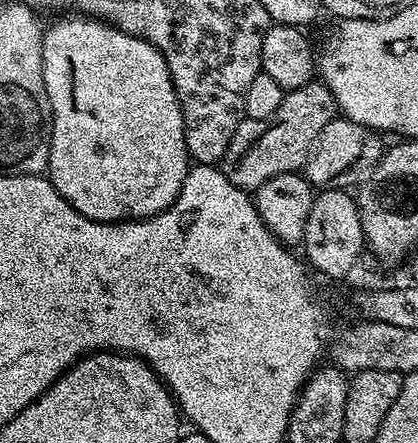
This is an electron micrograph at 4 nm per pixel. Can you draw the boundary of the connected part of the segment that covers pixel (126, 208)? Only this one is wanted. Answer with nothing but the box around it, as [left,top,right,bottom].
[43,18,189,224]

